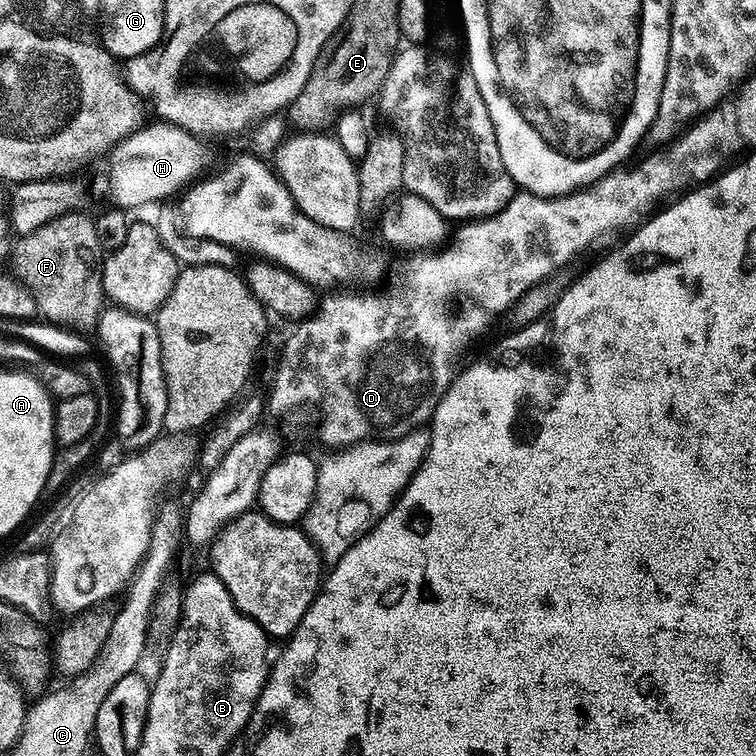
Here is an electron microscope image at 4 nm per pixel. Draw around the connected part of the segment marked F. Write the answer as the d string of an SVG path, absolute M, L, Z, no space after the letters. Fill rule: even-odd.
M75 210L66 213L64 216L56 217L48 224L41 226L33 232L26 233L19 237L17 244L16 241L11 245L10 248L10 268L11 275L15 276L21 284L24 284L32 291L32 295L35 296L36 302L41 313L45 312L47 319L55 325L69 329L75 333L88 334L92 328L95 329L100 323L100 315L106 307L106 295L104 292L104 273L102 271L102 249L98 242L98 230L96 229L95 219L90 215L83 216L83 211Z

